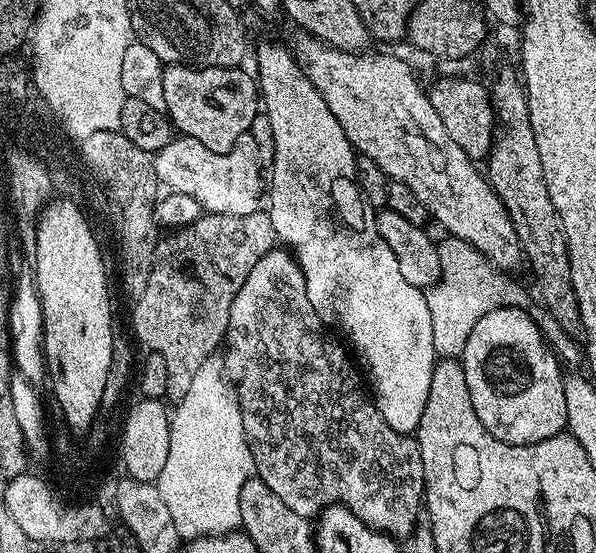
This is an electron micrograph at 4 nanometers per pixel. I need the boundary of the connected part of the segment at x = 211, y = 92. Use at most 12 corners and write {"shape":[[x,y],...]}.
{"shape":[[166,64],[178,134],[225,153],[259,112],[244,68]]}

